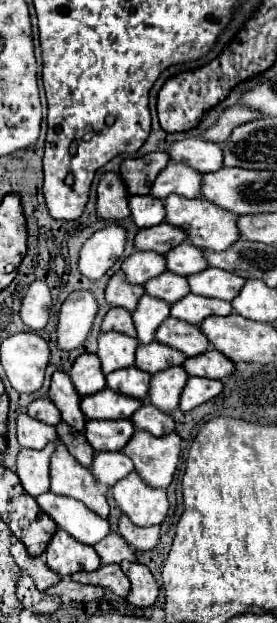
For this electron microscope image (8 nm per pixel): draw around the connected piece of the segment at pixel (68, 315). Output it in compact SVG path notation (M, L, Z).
M86 290L72 292L62 302L62 308L58 314L58 328L56 328L58 348L64 352L80 348L92 328L92 320L96 312L98 312L98 304L92 292L86 292Z

